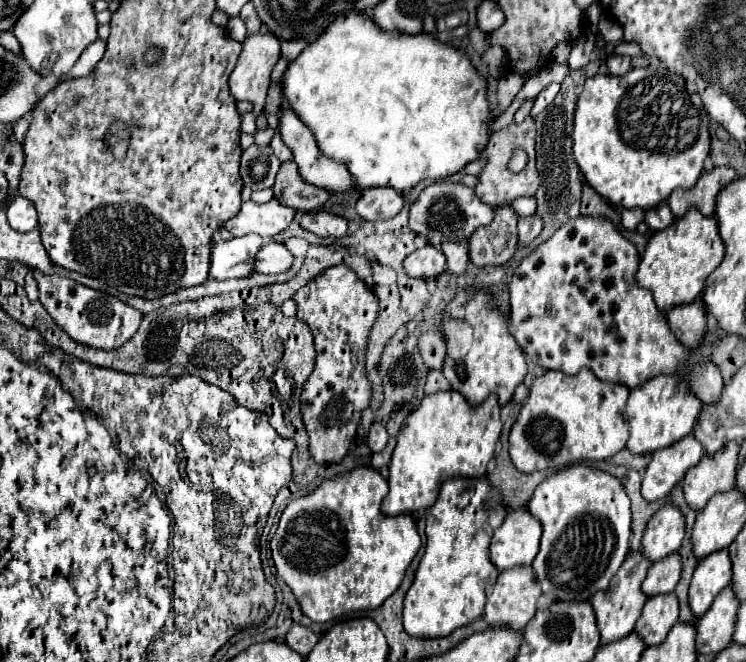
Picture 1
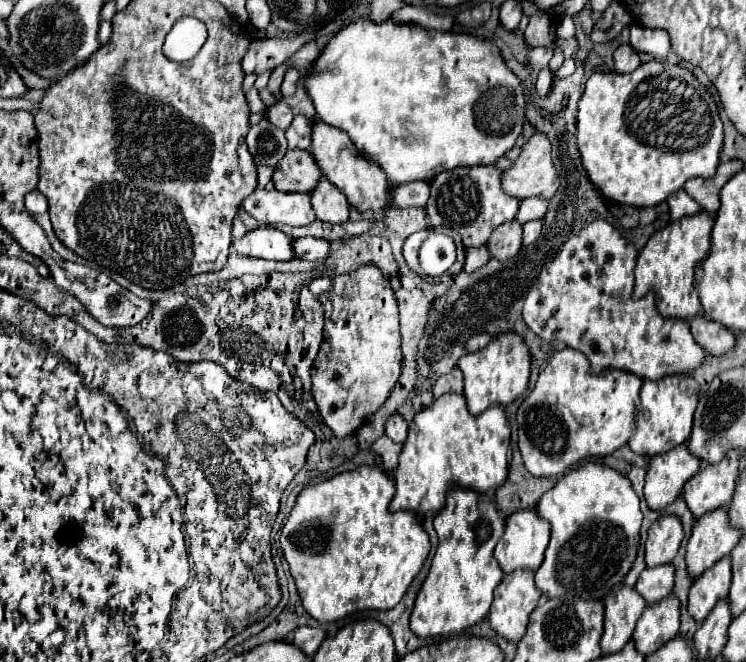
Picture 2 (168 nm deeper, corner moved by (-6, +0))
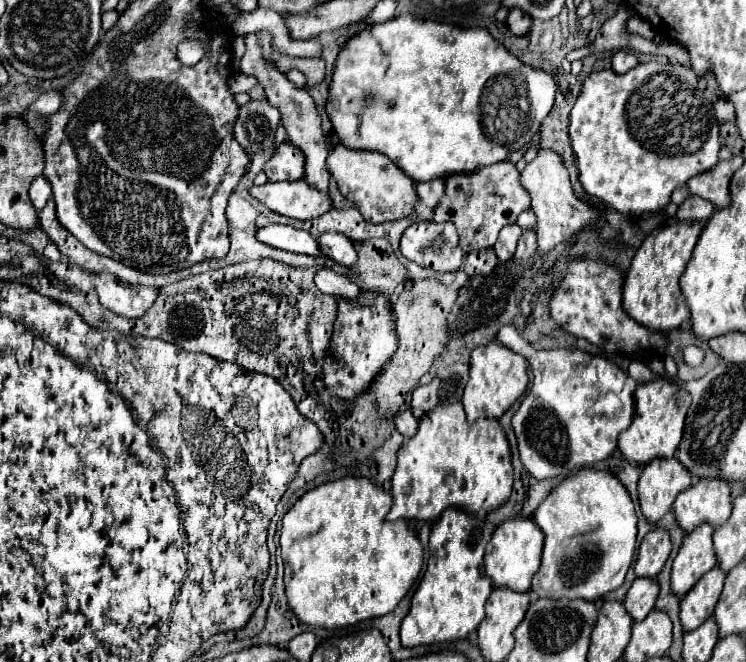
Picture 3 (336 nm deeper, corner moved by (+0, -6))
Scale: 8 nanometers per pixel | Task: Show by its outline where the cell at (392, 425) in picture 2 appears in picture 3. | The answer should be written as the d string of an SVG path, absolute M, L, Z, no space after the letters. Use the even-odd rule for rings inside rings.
M404 409L404 411L400 411L400 413L394 417L394 425L396 425L396 431L398 431L404 439L408 439L408 437L412 437L412 435L416 433L418 419L416 419L408 409Z

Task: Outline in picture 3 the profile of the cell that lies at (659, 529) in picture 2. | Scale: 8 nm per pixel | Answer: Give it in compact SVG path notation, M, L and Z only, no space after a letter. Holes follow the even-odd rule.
M654 529L650 533L646 533L646 537L640 543L640 551L638 551L638 559L636 559L636 575L638 577L656 577L666 559L670 557L672 551L672 541L668 531L664 529Z

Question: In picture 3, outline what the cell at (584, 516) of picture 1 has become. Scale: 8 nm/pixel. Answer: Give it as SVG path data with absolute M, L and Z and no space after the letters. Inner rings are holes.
M582 469L566 477L538 505L532 519L546 537L542 565L532 581L540 599L598 601L624 583L636 553L636 511L614 475Z

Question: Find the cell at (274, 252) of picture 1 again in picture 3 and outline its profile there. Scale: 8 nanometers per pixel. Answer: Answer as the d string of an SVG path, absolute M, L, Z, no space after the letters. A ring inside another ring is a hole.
M322 233L318 237L318 247L322 251L324 257L350 267L356 261L356 249L352 245L352 241L340 233Z

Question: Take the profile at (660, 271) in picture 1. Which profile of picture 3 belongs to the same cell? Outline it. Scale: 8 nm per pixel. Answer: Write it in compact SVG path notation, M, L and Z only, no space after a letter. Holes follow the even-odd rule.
M678 221L678 223L672 223L670 227L652 231L636 251L632 265L626 273L622 303L626 313L632 319L636 319L640 325L666 333L690 319L690 309L680 291L680 277L694 251L700 231L702 231L702 225L696 221L692 223Z

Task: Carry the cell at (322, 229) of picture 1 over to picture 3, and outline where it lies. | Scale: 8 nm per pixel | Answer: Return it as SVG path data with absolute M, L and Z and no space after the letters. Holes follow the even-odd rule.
M246 35L246 53L240 61L239 72L244 75L254 75L260 85L264 87L266 91L266 97L268 97L268 103L272 103L272 107L276 107L280 113L282 113L282 123L288 131L288 137L292 141L292 145L296 145L304 157L306 157L306 175L304 175L304 181L312 187L316 187L318 191L322 193L328 193L328 185L330 185L330 173L326 169L326 157L328 157L328 143L326 143L326 135L322 131L322 125L320 125L320 117L316 113L316 107L314 107L314 101L312 97L304 91L304 89L298 89L294 87L284 73L280 73L276 67L270 67L262 55L262 45L258 41L258 35Z

